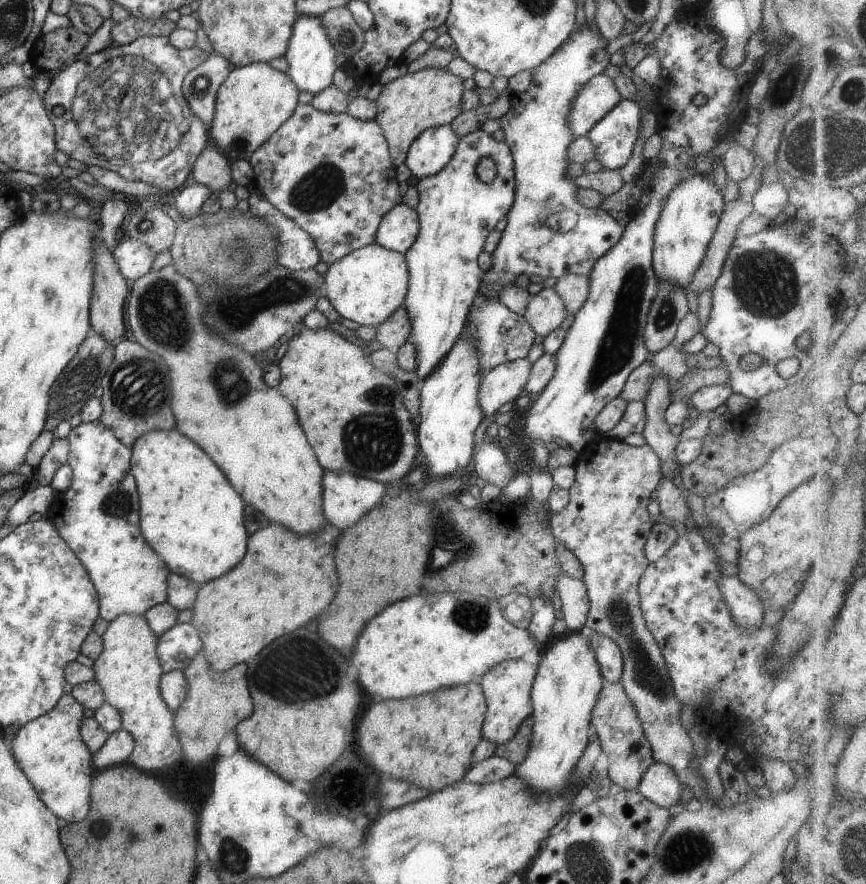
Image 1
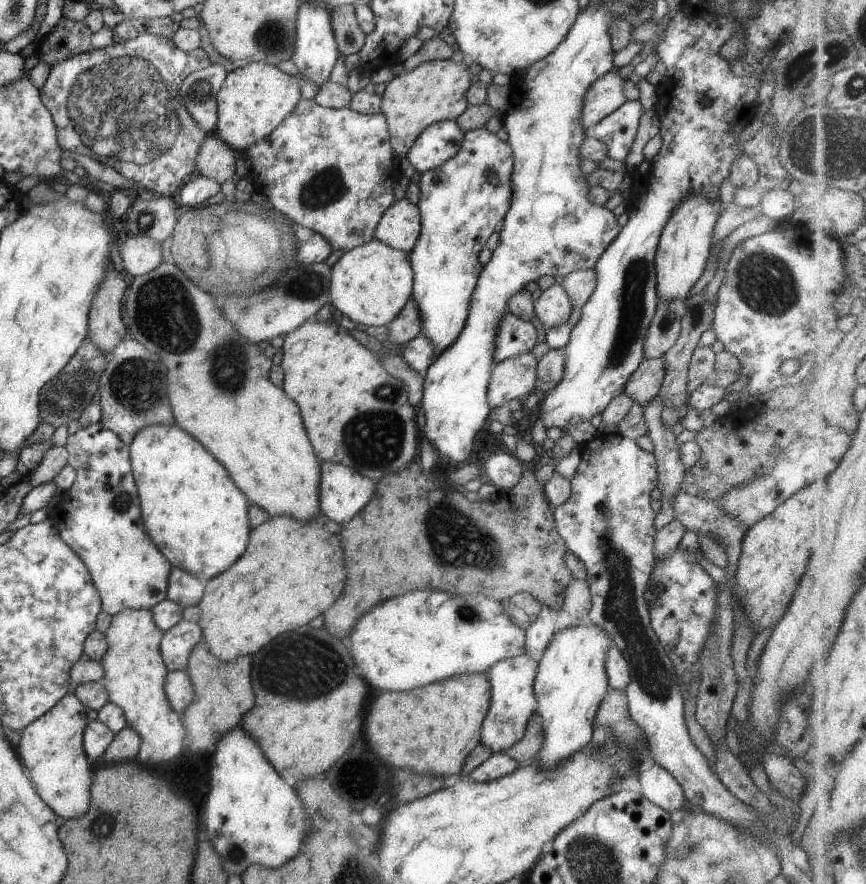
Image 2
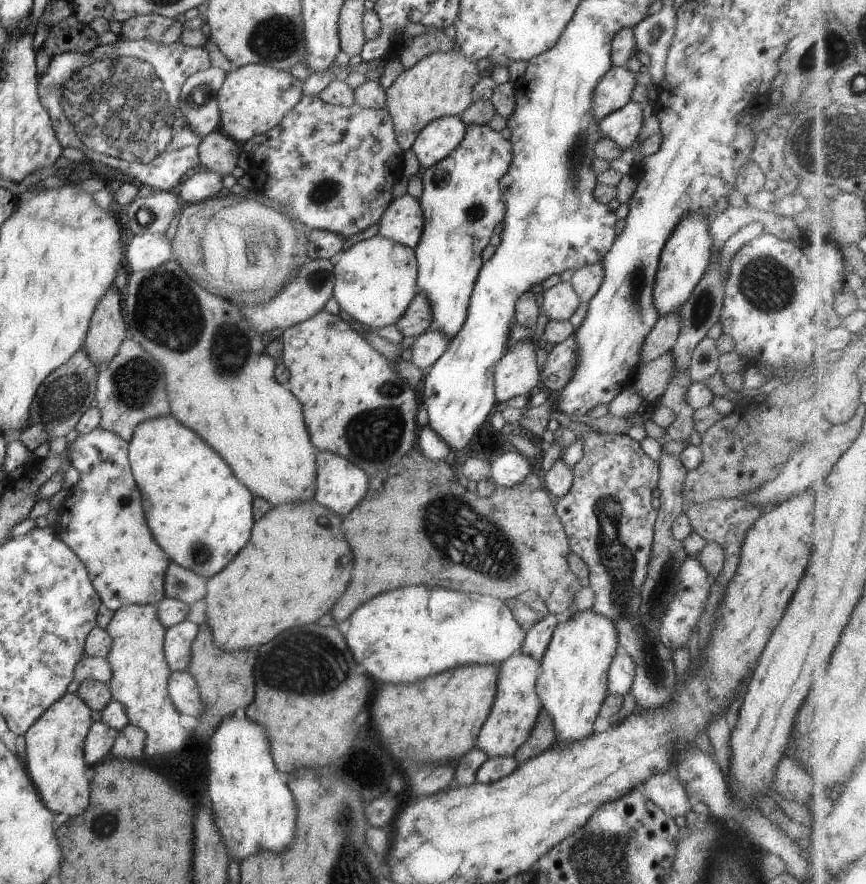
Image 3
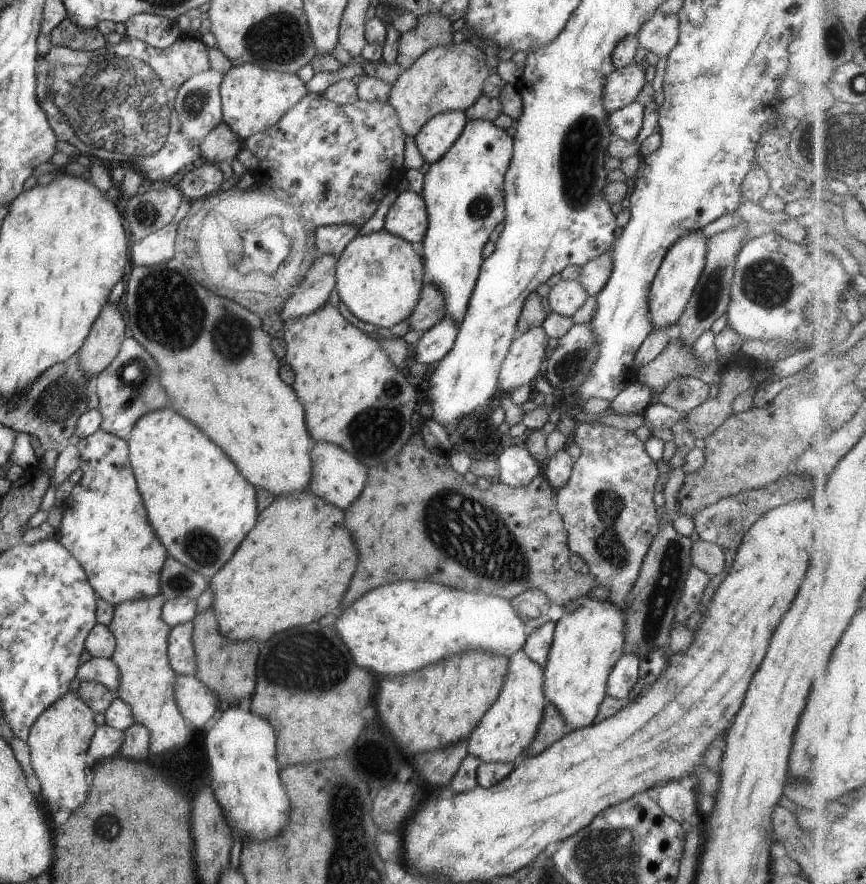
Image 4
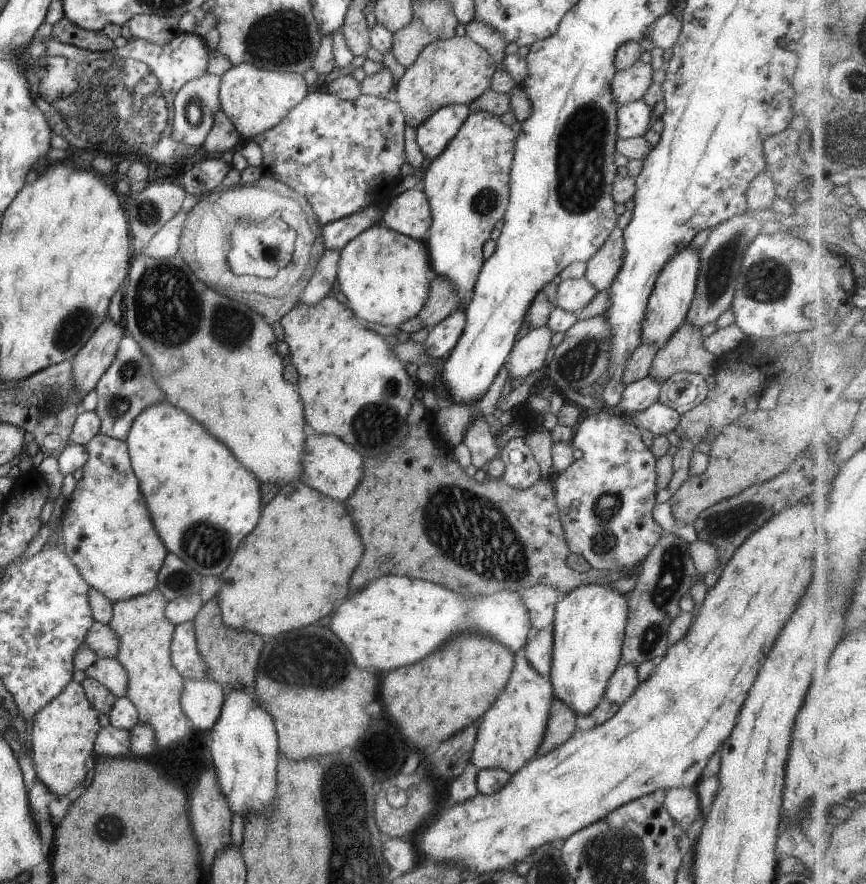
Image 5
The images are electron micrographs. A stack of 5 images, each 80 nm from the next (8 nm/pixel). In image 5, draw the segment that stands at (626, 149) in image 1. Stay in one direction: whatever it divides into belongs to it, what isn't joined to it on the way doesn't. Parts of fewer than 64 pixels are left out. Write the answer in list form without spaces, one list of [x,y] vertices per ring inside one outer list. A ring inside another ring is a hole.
[[[637,99],[618,106],[616,108],[616,133],[618,134],[618,138],[628,139],[631,137],[641,137],[649,127],[649,112],[651,110],[652,107],[647,106],[643,102],[643,99]]]

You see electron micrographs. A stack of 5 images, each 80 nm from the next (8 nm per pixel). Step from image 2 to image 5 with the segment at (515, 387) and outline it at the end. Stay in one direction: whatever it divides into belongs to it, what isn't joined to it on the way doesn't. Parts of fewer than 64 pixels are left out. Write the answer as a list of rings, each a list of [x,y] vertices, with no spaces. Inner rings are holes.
[[[543,326],[534,328],[525,334],[525,336],[516,339],[505,362],[508,366],[508,377],[511,377],[510,380],[512,384],[516,385],[517,383],[514,383],[516,378],[524,378],[531,371],[537,369],[543,370],[546,365],[546,360],[544,358],[547,355],[547,349],[550,347],[549,338],[551,338],[552,335],[549,328]]]

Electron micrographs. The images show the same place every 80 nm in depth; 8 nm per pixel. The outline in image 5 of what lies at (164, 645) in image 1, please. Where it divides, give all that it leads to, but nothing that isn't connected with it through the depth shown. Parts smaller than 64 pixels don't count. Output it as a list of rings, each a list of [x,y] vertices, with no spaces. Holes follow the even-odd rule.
[[[185,621],[174,626],[169,650],[171,664],[184,679],[205,680],[206,664],[197,650],[192,621]]]

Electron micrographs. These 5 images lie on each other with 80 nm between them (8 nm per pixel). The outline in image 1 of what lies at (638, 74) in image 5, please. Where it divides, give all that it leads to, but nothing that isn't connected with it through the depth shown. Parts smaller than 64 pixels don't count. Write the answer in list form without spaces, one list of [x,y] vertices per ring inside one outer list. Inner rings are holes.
[[[603,73],[590,78],[570,101],[566,121],[570,133],[582,137],[621,100],[612,78]]]

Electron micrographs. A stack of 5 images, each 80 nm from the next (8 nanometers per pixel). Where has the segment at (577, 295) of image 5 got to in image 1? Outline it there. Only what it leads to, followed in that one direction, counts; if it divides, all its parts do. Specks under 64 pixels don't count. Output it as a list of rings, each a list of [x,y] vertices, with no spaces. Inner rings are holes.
[[[543,287],[535,296],[530,296],[523,317],[535,334],[545,336],[559,327],[565,318],[566,310],[562,304],[553,287]]]

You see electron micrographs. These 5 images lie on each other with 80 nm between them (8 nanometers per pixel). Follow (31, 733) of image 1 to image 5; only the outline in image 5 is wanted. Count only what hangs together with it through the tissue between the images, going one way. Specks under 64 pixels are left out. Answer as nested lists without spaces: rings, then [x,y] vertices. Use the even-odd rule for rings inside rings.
[[[72,679],[55,698],[32,714],[31,759],[37,780],[41,781],[53,796],[69,796],[72,799],[81,789],[80,783],[89,768],[92,746],[100,729],[97,723],[98,714],[98,710],[87,700],[83,687]]]

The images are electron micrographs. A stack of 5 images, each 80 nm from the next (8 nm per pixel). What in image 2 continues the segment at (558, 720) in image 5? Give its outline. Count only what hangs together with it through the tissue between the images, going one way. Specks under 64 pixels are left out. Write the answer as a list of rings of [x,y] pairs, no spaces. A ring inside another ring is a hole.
[[[537,712],[533,713],[526,722],[524,735],[511,748],[503,752],[515,760],[519,767],[531,763],[536,758],[544,737],[541,723]]]

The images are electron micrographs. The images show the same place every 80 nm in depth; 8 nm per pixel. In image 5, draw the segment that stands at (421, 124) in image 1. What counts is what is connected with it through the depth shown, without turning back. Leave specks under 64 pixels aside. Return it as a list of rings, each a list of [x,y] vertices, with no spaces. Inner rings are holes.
[[[467,35],[437,39],[426,44],[417,58],[394,84],[390,97],[397,101],[404,124],[417,128],[434,110],[445,105],[468,105],[490,88],[492,74],[499,68],[491,56]]]

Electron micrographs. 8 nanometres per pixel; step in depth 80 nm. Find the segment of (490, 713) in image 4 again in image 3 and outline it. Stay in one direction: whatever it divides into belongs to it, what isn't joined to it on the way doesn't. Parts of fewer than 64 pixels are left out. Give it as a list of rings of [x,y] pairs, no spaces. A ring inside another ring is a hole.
[[[515,652],[497,664],[498,679],[494,699],[485,722],[475,735],[472,749],[485,753],[487,758],[506,757],[513,755],[516,748],[525,742],[542,708],[535,690],[539,665],[539,661],[521,652]]]

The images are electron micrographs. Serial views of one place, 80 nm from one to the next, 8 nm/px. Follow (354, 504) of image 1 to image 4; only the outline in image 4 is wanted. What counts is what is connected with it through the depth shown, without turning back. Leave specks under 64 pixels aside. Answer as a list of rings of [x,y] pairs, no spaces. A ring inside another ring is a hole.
[[[315,442],[313,448],[309,450],[309,458],[311,470],[308,488],[321,500],[335,504],[337,508],[345,508],[361,492],[362,486],[365,486],[367,468],[363,468],[363,464],[357,462],[357,458],[353,458],[339,446],[327,442]]]

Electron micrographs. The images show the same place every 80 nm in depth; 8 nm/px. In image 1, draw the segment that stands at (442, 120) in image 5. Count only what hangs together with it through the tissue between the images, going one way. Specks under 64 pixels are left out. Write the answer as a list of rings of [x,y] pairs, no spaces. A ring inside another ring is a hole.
[[[450,123],[426,128],[409,145],[403,163],[415,178],[435,174],[449,162],[459,139]]]

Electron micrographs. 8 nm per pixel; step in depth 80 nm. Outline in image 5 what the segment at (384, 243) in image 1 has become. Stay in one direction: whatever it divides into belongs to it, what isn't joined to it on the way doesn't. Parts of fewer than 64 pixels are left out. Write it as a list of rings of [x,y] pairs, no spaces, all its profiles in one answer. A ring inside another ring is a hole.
[[[407,189],[402,193],[394,193],[393,197],[386,201],[386,209],[380,220],[391,230],[404,234],[418,241],[424,241],[432,219],[427,197],[422,189]]]

